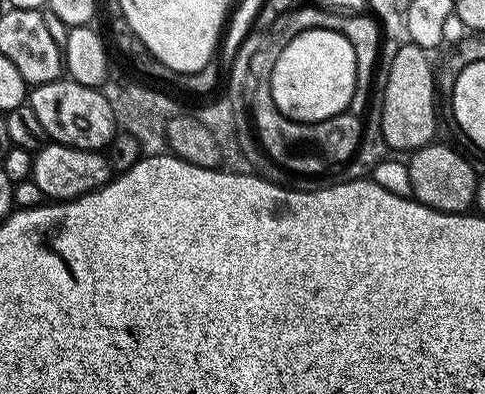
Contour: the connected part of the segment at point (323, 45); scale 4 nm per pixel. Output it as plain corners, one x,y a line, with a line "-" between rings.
306,29
283,49
271,73
276,107
289,120
313,122
332,119
350,108
357,85
356,53
352,43
336,30

